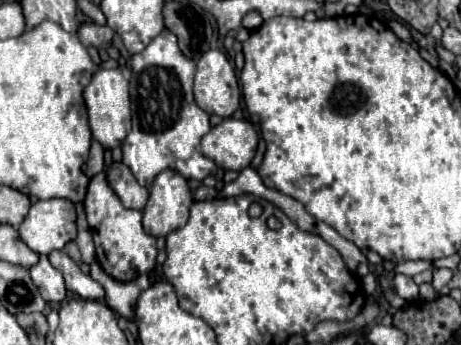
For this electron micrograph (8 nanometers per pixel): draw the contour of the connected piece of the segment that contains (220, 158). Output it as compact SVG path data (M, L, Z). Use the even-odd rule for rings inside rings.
M229 117L201 139L199 151L223 169L241 171L253 161L257 143L259 135L249 121Z

